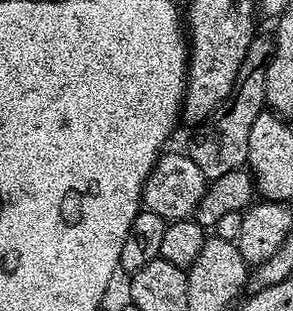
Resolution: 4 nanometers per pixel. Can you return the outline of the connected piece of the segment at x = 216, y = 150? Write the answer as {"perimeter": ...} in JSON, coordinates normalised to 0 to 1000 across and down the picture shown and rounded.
{"perimeter":[[[881,109],[867,119],[853,135],[853,161],[840,161],[826,225],[812,225],[799,289],[785,289],[785,302],[727,354],[724,370],[659,421],[669,428],[635,473],[635,492],[713,582],[758,572],[758,559],[785,559],[785,547],[829,540],[846,524],[853,415],[867,405],[867,379],[881,379],[881,367],[908,347],[908,212],[928,183],[932,151],[925,113]]]}

